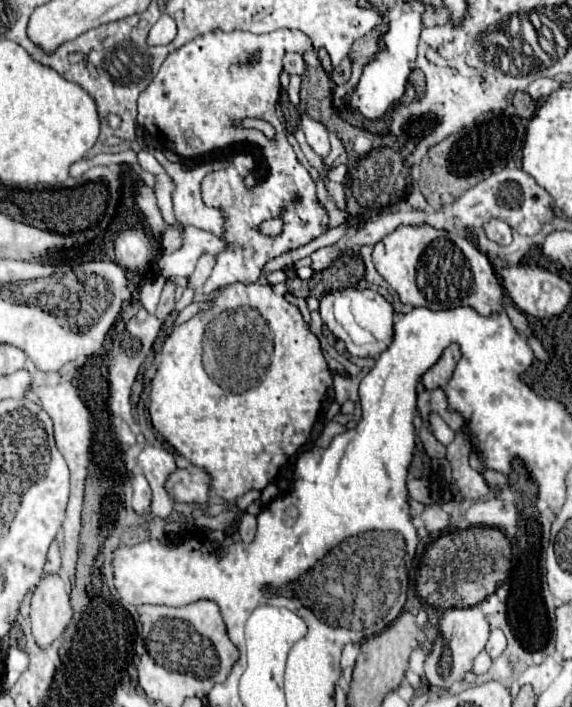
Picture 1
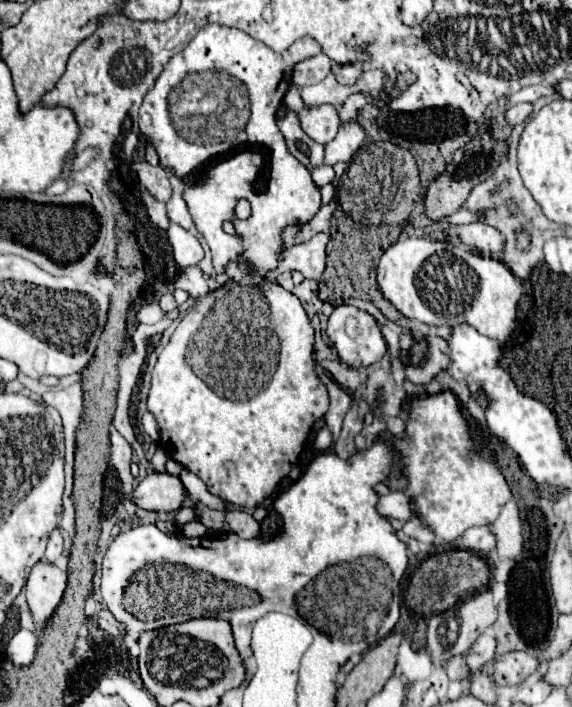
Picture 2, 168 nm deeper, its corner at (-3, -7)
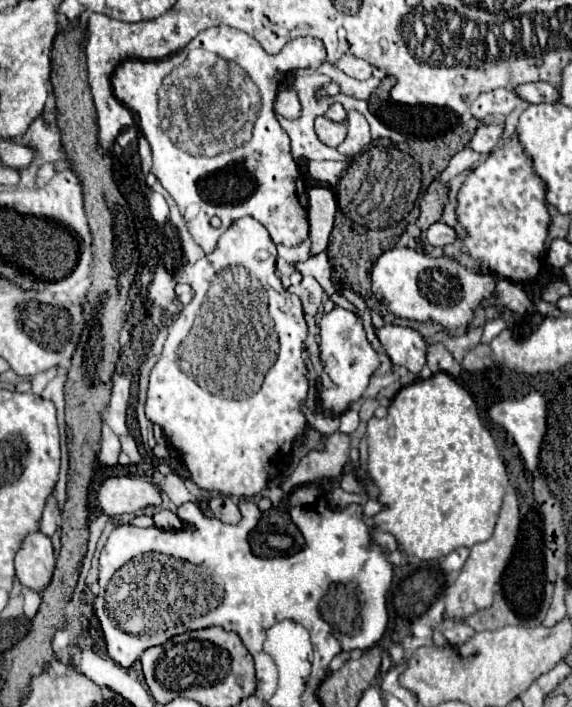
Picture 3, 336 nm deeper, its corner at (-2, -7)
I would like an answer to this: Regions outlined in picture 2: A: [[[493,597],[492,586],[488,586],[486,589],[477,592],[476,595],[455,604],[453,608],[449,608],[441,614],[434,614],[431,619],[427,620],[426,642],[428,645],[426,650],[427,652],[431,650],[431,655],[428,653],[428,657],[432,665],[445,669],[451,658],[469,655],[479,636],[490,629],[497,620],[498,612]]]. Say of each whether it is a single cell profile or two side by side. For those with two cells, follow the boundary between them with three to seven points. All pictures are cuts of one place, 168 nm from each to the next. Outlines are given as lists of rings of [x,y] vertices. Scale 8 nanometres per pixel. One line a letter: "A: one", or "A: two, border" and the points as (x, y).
A: one

